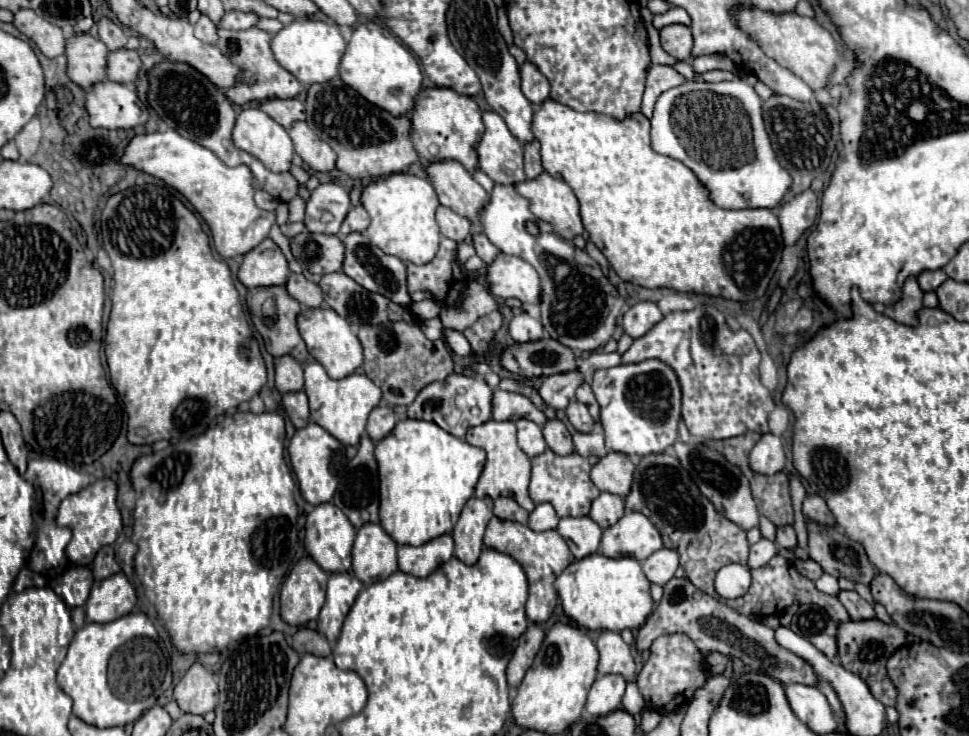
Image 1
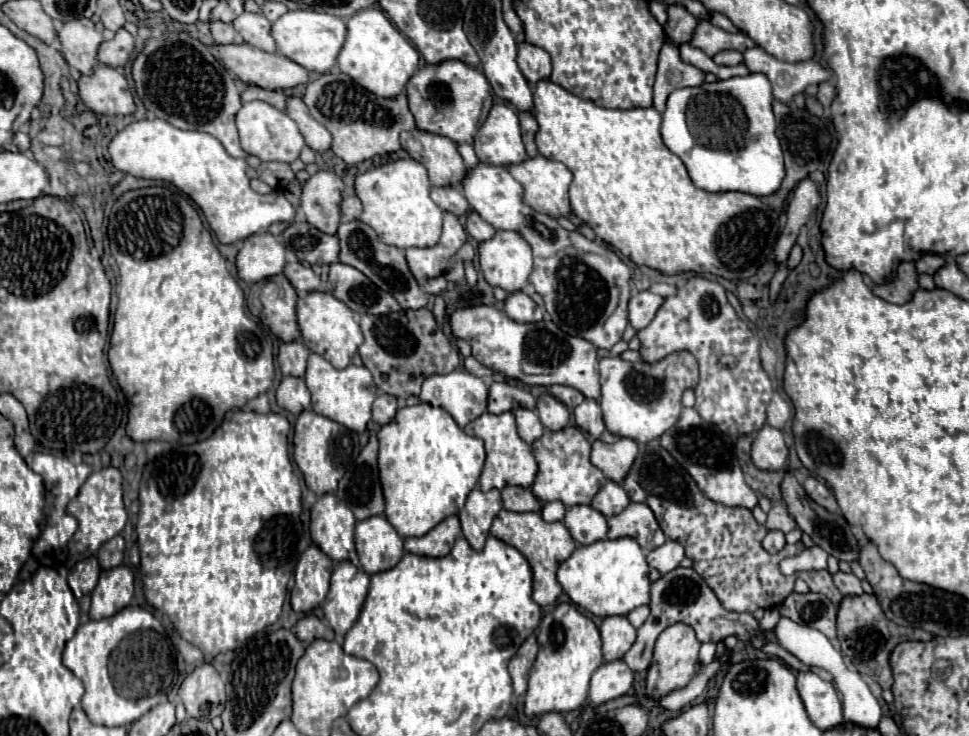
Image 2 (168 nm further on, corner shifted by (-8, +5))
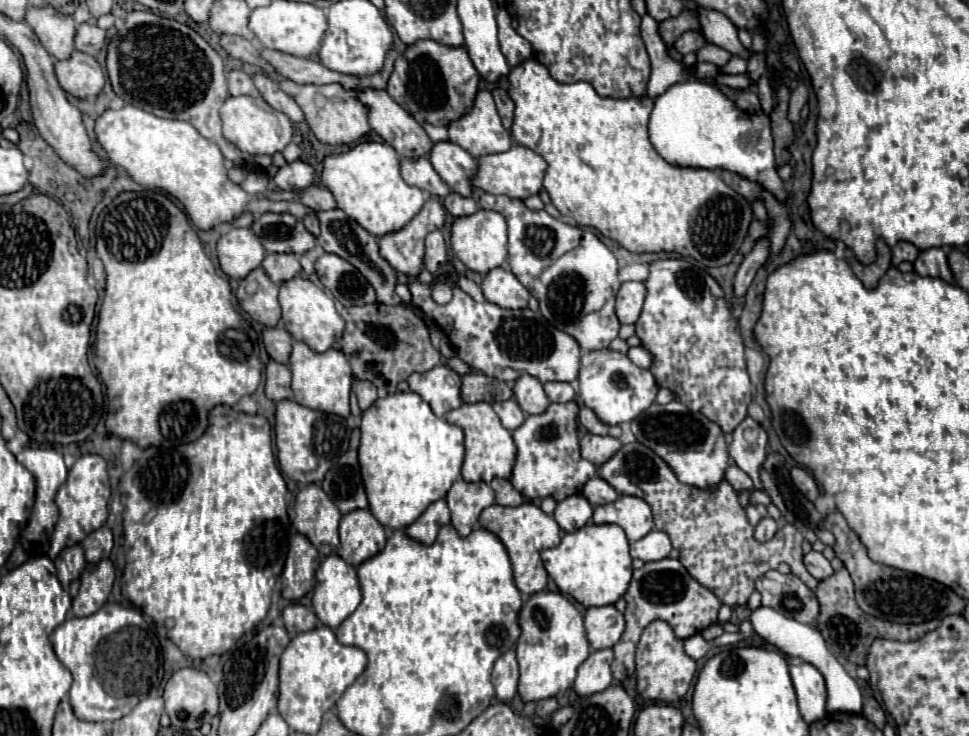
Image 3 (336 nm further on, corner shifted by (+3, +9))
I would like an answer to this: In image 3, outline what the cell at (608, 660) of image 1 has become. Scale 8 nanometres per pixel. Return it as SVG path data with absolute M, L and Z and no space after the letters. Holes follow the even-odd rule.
M614 606L588 608L584 626L592 650L612 648L624 632L624 614L618 612Z

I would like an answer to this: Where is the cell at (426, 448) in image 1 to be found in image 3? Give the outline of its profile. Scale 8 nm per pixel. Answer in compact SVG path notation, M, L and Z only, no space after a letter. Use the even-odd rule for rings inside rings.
M396 392L386 398L378 398L364 414L360 424L360 472L364 488L370 502L370 512L378 522L392 530L404 530L438 498L444 498L450 486L460 478L460 468L464 462L464 432L462 428L448 424L444 418L438 418L432 408L414 392Z

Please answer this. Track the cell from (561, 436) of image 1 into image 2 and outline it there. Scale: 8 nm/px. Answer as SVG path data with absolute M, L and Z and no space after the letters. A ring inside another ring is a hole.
M551 394L537 396L537 414L545 428L561 430L561 426L569 424L569 410L563 402L553 398Z

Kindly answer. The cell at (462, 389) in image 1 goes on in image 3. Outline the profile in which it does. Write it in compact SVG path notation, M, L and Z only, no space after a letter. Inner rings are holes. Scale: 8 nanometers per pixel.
M438 364L424 374L418 372L412 374L408 378L408 386L412 392L420 394L422 400L428 402L432 412L440 418L446 416L450 410L462 406L462 398L460 398L462 376L458 376L446 364Z

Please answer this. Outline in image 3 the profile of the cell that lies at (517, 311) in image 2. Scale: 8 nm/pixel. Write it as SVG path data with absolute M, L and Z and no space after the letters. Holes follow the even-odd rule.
M494 268L484 276L482 292L488 302L498 304L500 308L526 308L530 292L518 282L518 278L508 268Z

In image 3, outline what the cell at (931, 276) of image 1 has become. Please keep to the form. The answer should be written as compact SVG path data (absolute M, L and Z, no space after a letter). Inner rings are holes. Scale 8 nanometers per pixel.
M898 242L894 248L892 248L892 264L898 266L900 262L914 262L918 258L918 248L910 242Z

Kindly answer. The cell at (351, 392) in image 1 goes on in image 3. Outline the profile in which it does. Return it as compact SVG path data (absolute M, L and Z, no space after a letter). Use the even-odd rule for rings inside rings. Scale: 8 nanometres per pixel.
M296 342L290 356L290 370L292 370L292 390L298 404L326 414L338 414L342 418L350 416L350 392L354 376L342 352L330 348L328 352L316 354L304 342Z

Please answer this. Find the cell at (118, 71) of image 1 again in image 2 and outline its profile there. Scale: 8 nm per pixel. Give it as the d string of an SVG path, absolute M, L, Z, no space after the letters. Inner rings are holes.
M121 28L121 30L115 32L115 38L113 38L113 40L107 40L107 42L103 42L103 44L99 46L99 50L97 50L97 60L99 60L101 64L113 66L113 68L123 66L123 64L127 62L129 54L133 52L133 44L135 44L133 36L131 36L127 30Z

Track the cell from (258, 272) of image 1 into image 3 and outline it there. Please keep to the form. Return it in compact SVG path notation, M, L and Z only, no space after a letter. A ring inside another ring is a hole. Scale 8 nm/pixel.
M232 228L218 240L218 260L226 276L242 280L258 268L266 256L262 242L250 228Z

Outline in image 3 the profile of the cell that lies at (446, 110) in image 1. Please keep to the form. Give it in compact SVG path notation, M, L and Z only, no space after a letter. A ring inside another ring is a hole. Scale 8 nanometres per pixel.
M420 40L396 58L386 90L390 98L394 98L394 102L398 102L416 122L448 126L472 108L478 94L478 84L478 70L464 48L448 48L434 40Z

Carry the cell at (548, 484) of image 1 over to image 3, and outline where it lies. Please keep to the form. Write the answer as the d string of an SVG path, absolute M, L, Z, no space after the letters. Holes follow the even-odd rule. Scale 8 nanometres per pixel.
M550 404L544 414L528 416L526 422L514 430L516 436L516 464L512 470L512 486L528 500L552 496L556 502L578 494L582 486L596 476L596 466L580 456L576 432L578 404Z

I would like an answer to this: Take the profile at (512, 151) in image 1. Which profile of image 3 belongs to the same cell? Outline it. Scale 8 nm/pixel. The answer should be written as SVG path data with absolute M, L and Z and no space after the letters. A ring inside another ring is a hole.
M480 90L470 114L448 126L450 142L458 144L474 158L498 154L512 148L510 134L504 130L494 98L488 90Z

